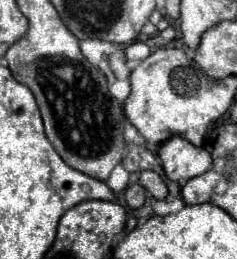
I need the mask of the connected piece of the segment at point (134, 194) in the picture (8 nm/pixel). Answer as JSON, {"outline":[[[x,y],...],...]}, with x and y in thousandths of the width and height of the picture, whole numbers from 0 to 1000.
{"outline":[[[549,714],[532,730],[532,784],[557,799],[557,807],[591,807],[608,792],[608,768],[616,768],[616,730],[599,714]]]}

